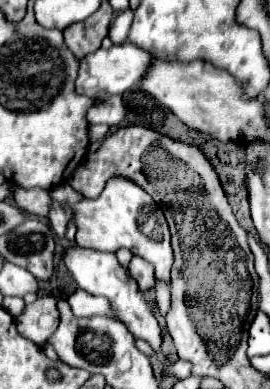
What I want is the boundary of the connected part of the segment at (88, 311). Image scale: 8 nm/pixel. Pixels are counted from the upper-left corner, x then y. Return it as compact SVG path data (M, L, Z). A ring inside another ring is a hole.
M80 288L68 296L68 302L70 302L70 308L72 308L74 316L94 316L94 314L108 314L108 316L112 316L110 306L106 304L108 300L94 298L88 292L82 292Z

